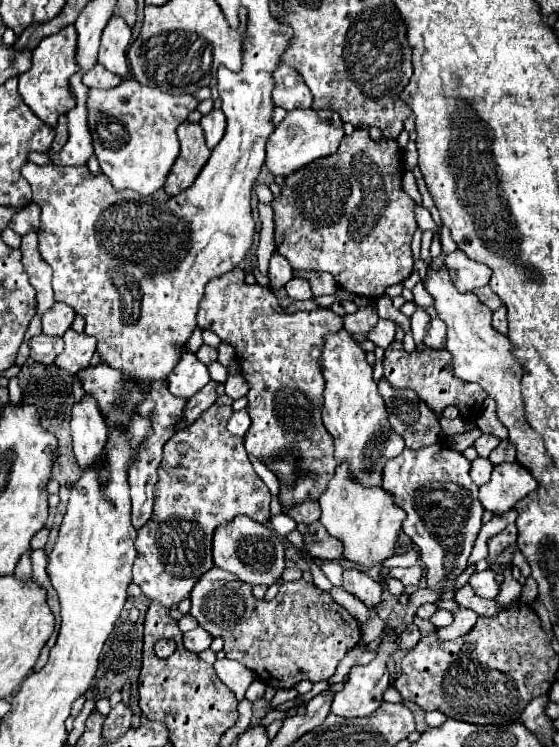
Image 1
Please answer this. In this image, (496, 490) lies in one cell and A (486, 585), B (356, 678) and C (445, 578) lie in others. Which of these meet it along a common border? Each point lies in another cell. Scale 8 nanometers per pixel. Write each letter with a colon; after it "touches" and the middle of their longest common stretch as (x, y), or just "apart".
A: apart
B: apart
C: touches (478, 499)

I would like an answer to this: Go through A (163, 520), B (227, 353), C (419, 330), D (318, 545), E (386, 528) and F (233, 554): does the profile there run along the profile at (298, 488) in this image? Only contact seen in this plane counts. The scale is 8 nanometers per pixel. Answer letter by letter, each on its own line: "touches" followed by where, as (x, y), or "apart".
A: touches (244, 446)
B: touches (232, 348)
C: apart
D: apart
E: touches (328, 481)
F: apart

